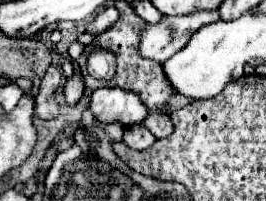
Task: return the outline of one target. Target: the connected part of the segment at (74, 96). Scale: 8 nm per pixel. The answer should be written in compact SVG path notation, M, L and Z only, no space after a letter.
M72 60L72 66L74 66L74 76L64 86L64 96L66 96L66 102L68 102L70 108L76 106L78 100L84 96L84 82L82 82L82 74L80 74L78 62Z

